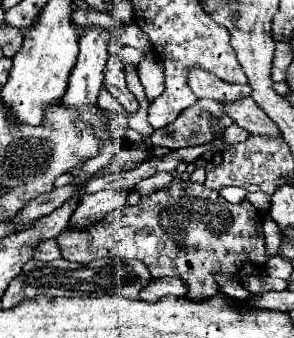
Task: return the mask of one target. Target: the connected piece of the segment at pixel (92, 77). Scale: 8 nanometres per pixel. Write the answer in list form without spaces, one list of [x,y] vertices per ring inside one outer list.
[[[96,28],[86,30],[86,34],[80,38],[80,54],[78,54],[76,66],[74,66],[74,70],[70,74],[68,90],[66,90],[64,98],[62,98],[64,104],[78,108],[80,118],[84,122],[90,122],[94,126],[98,138],[104,138],[104,140],[108,138],[108,134],[106,134],[104,118],[98,116],[98,112],[96,112],[96,98],[98,98],[98,90],[102,86],[102,74],[104,74],[104,66],[106,66],[106,60],[108,60],[106,42],[110,42],[110,34],[106,34],[106,30],[96,30]]]

